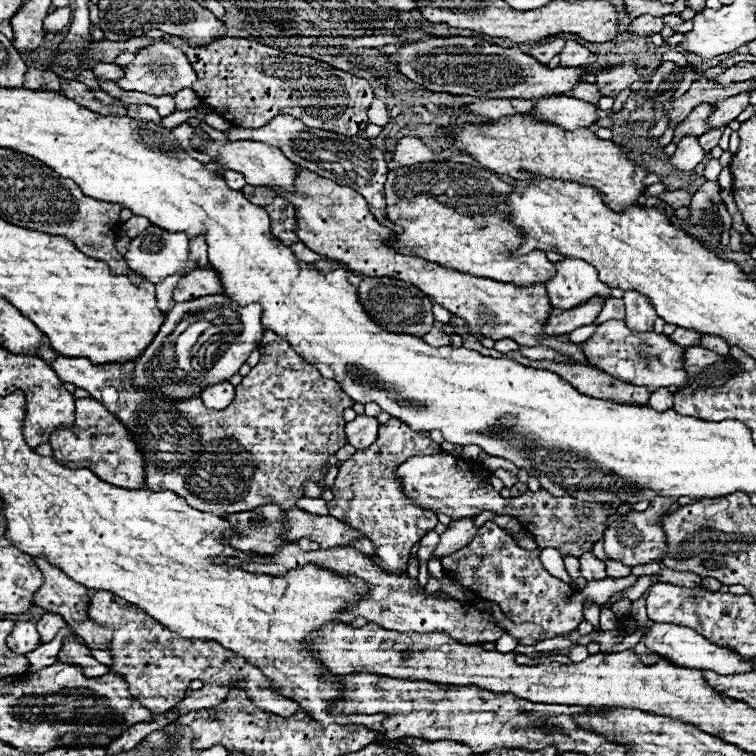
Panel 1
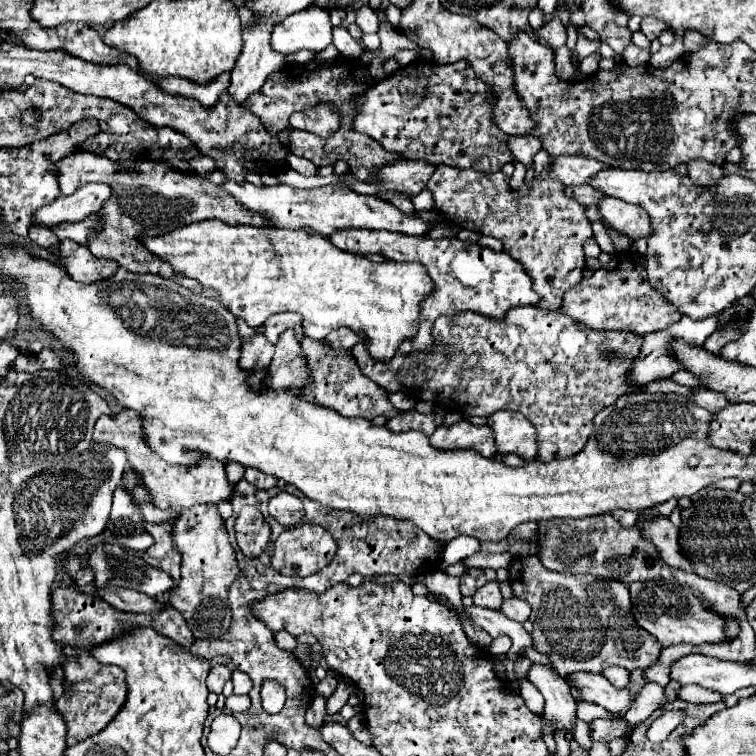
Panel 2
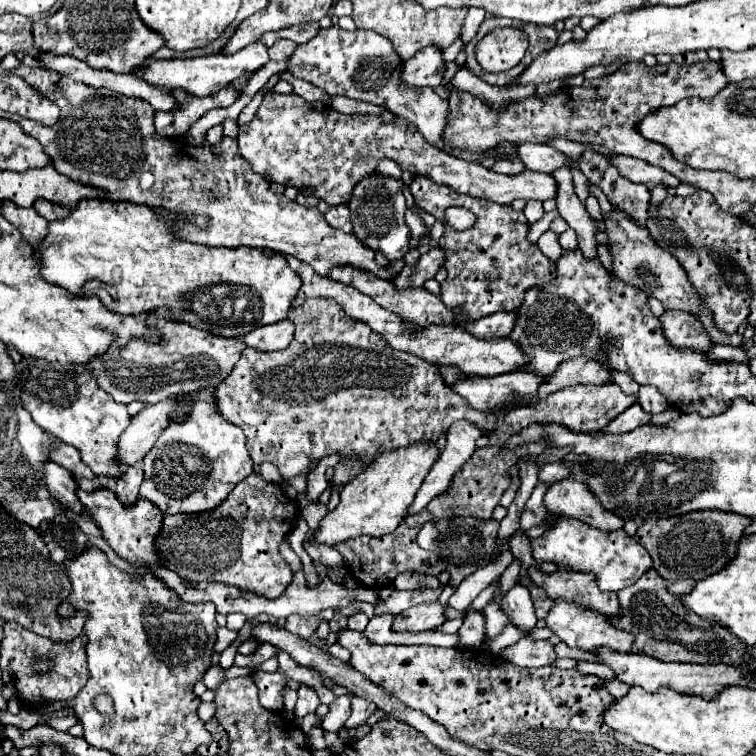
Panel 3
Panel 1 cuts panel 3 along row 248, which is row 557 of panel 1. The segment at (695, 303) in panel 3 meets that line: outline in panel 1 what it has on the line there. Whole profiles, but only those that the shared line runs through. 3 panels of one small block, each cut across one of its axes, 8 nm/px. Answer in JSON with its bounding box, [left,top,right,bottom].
[604,496,678,566]

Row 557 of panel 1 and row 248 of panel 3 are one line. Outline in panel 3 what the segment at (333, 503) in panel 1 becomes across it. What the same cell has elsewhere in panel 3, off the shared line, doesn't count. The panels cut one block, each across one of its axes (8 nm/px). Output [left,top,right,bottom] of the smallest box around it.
[348,174,410,262]

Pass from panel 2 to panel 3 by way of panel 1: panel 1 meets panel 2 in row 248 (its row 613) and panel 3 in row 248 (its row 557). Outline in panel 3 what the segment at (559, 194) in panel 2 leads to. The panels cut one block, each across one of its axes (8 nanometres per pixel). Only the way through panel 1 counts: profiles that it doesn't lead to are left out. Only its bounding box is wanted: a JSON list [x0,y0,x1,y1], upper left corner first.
[412,176,556,326]

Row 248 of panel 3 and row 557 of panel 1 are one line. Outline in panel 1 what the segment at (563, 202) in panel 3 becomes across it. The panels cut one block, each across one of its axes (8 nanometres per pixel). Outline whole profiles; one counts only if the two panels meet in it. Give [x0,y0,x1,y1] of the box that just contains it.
[580,552,606,580]

